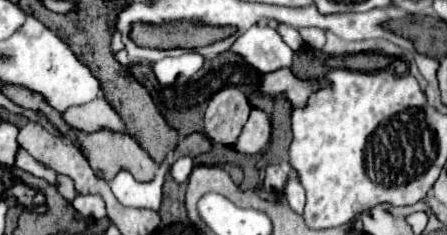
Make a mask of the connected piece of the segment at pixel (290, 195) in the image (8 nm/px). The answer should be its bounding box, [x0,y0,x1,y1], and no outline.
[285,177,305,213]

